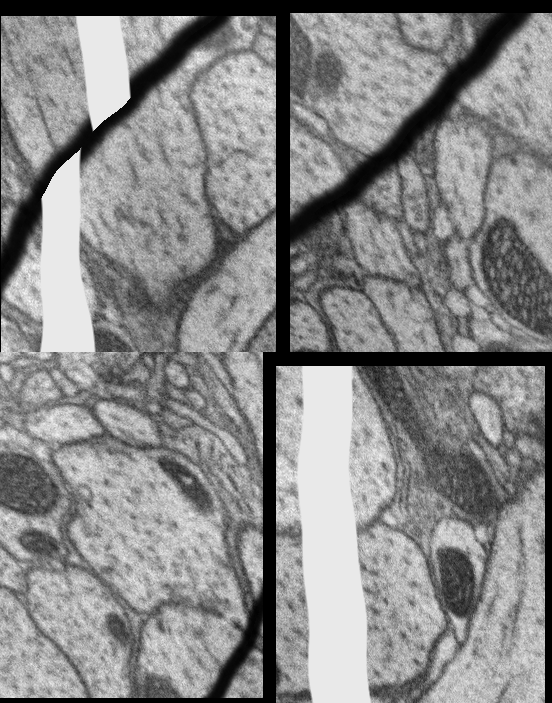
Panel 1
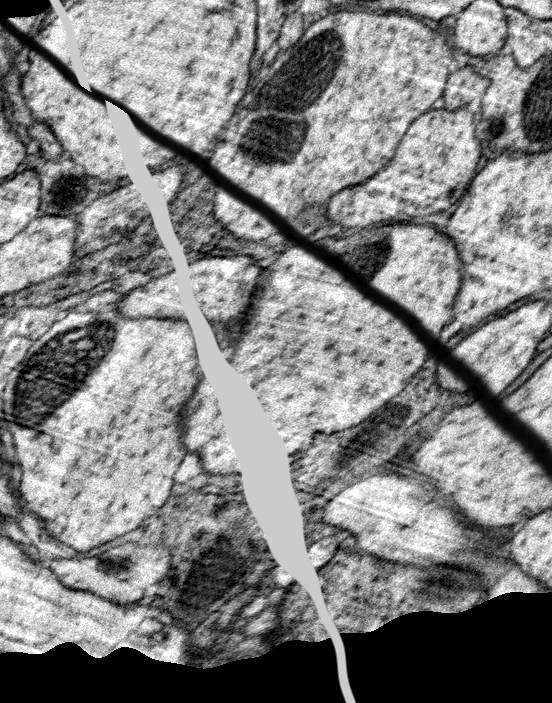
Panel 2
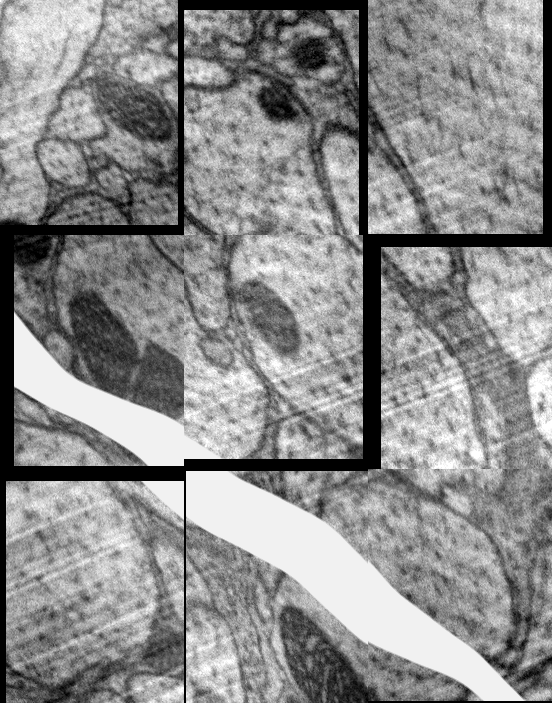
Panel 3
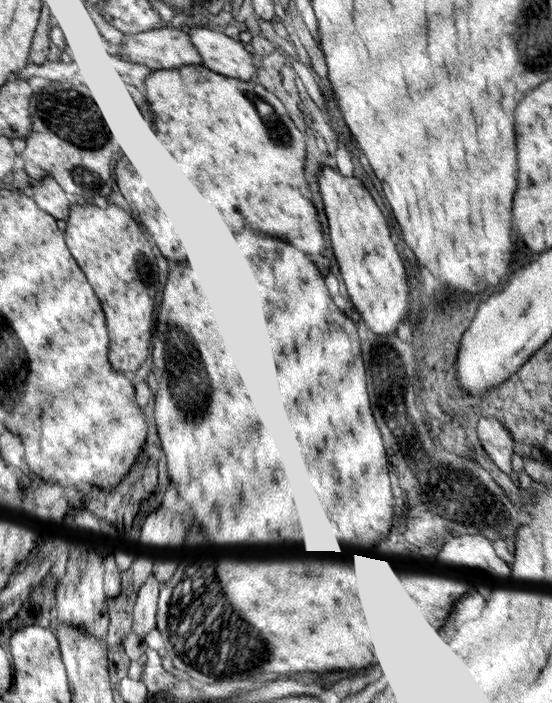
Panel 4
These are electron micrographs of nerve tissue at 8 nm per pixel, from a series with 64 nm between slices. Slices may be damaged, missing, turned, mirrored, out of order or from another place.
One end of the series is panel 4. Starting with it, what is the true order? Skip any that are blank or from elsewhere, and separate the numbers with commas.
4, 1, 2, 3

